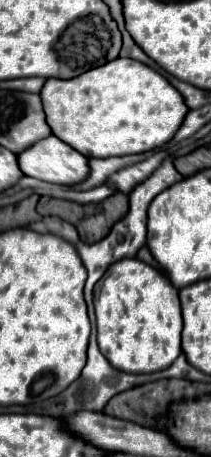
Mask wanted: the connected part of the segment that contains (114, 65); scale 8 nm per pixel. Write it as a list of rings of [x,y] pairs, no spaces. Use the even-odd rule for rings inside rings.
[[[121,57],[69,81],[47,79],[39,95],[51,133],[85,157],[119,157],[151,151],[173,139],[181,117],[189,111],[161,73]]]

